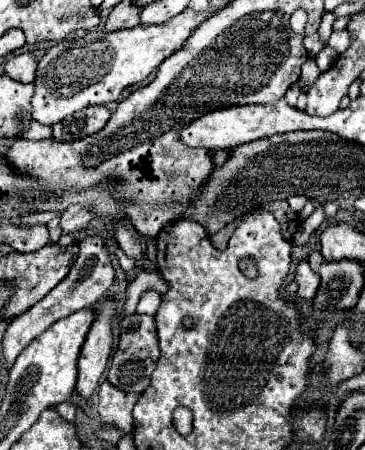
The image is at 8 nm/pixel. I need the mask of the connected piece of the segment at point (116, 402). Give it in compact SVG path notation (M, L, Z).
M104 381L100 385L98 395L100 395L100 407L98 407L100 419L110 427L116 427L116 429L122 429L126 433L132 433L132 429L134 429L132 407L136 405L140 395L120 391L114 385L110 385L108 381Z

